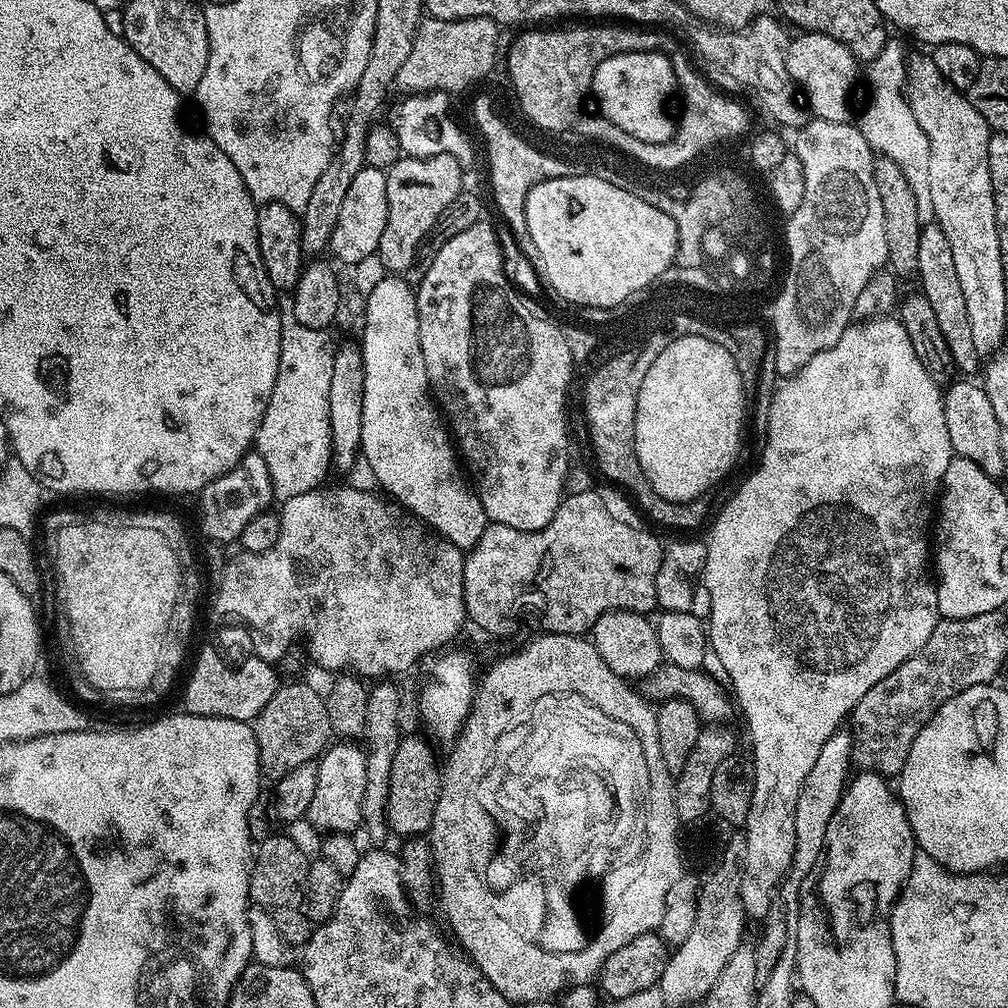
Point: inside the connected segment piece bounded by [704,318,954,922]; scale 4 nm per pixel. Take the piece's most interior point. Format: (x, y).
(818, 567)

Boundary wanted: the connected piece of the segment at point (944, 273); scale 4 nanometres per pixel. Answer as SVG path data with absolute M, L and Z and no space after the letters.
M935 222L923 225L920 231L916 276L920 280L919 291L926 302L930 302L938 327L942 330L942 338L946 338L953 369L965 377L975 377L975 372L977 375L982 368L981 353L974 346L970 314L966 311L966 298L962 295L962 282L958 282L958 270L954 270L954 253L950 251L950 242L946 242L946 234L942 234L940 225Z

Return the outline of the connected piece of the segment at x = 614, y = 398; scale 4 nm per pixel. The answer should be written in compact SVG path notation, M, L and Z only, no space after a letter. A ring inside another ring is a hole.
M656 336L656 340L652 340L652 344L648 344L648 348L644 348L644 352L640 352L640 356L628 356L628 360L616 360L616 364L608 364L608 367L604 372L600 372L596 380L587 377L592 381L592 388L586 384L583 385L583 389L588 391L587 413L594 418L594 430L588 440L596 436L596 442L590 446L590 452L596 455L596 464L600 467L601 474L608 479L605 481L623 489L638 505L639 511L645 517L648 515L653 520L653 522L651 521L653 525L658 524L664 530L669 524L689 525L696 530L700 528L699 524L707 525L710 517L717 511L718 500L716 504L715 495L702 495L697 500L688 500L684 504L675 504L662 498L645 478L636 453L638 390L642 390L642 378L646 378L646 370L650 370L654 358L658 358L658 354L662 354L660 348L666 350L664 340L668 340L668 336Z

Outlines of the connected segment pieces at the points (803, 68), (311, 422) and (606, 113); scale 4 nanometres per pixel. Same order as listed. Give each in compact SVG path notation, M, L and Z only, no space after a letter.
M805 31L796 35L800 36L793 35L784 49L784 61L793 85L804 91L811 115L828 122L851 123L856 112L852 110L850 94L858 76L859 61L848 47L829 35Z
M295 322L289 323L288 328L282 331L282 342L280 343L280 369L278 370L278 378L274 384L274 390L270 394L270 402L266 406L266 414L262 418L262 422L256 431L254 441L255 451L260 453L260 457L266 462L266 466L270 470L270 478L272 479L272 491L277 497L287 498L297 496L298 494L306 494L307 492L317 491L321 487L320 484L324 480L324 475L330 472L332 463L332 431L330 430L330 384L334 378L334 358L336 357L337 345L332 344L332 332L326 328L311 328L310 326L302 326Z
M627 52L607 58L594 70L590 92L600 103L600 116L634 138L643 142L665 143L676 133L678 120L674 114L672 117L672 95L675 97L678 91L674 66L671 65L670 55L664 52Z

